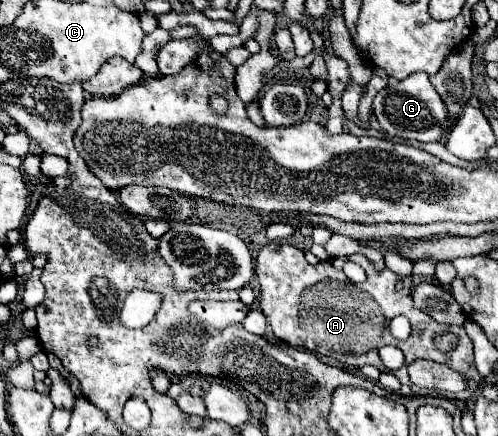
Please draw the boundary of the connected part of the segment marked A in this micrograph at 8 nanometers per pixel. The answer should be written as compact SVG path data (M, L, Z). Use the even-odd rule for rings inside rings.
M270 242L260 250L254 262L254 270L260 282L260 308L268 318L268 324L272 326L276 338L294 348L308 350L316 356L330 356L346 366L360 368L364 364L372 364L380 372L388 372L388 368L380 362L380 356L376 352L378 348L374 346L392 344L398 346L406 358L404 368L392 372L398 378L408 378L404 370L410 362L418 358L438 360L466 376L478 372L474 364L472 342L466 336L464 326L438 324L428 314L422 314L412 304L412 286L414 286L412 276L402 278L388 268L378 272L364 254L352 254L350 258L328 258L326 262L312 266L306 262L304 252L298 250L296 246ZM346 260L354 260L366 270L364 282L354 284L346 278L346 274L342 272L342 264ZM400 314L406 316L412 326L412 334L404 342L396 340L388 332L390 320ZM444 332L454 332L458 336L458 346L448 354L438 352L432 344L434 338Z

